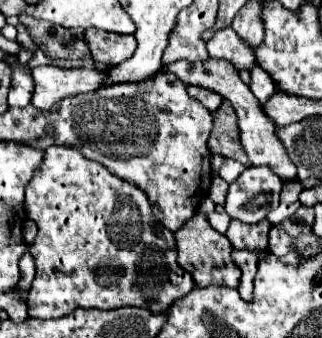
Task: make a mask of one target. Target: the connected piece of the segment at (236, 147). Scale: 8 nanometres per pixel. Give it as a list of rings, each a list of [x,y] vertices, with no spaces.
[[[223,101],[213,119],[215,121],[209,137],[209,151],[213,155],[223,155],[227,159],[241,161],[245,167],[251,167],[251,161],[245,157],[243,145],[239,143],[239,125],[235,109]]]

